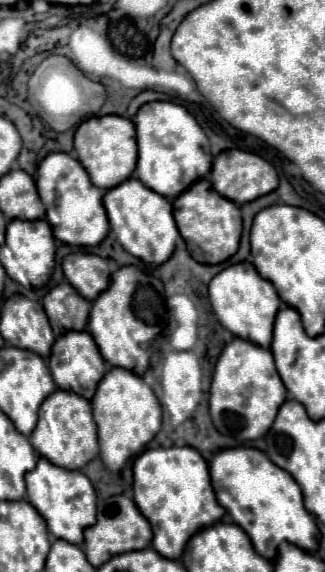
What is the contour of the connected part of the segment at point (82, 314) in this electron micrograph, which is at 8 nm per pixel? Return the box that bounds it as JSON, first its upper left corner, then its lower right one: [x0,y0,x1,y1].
[43,283,91,337]

